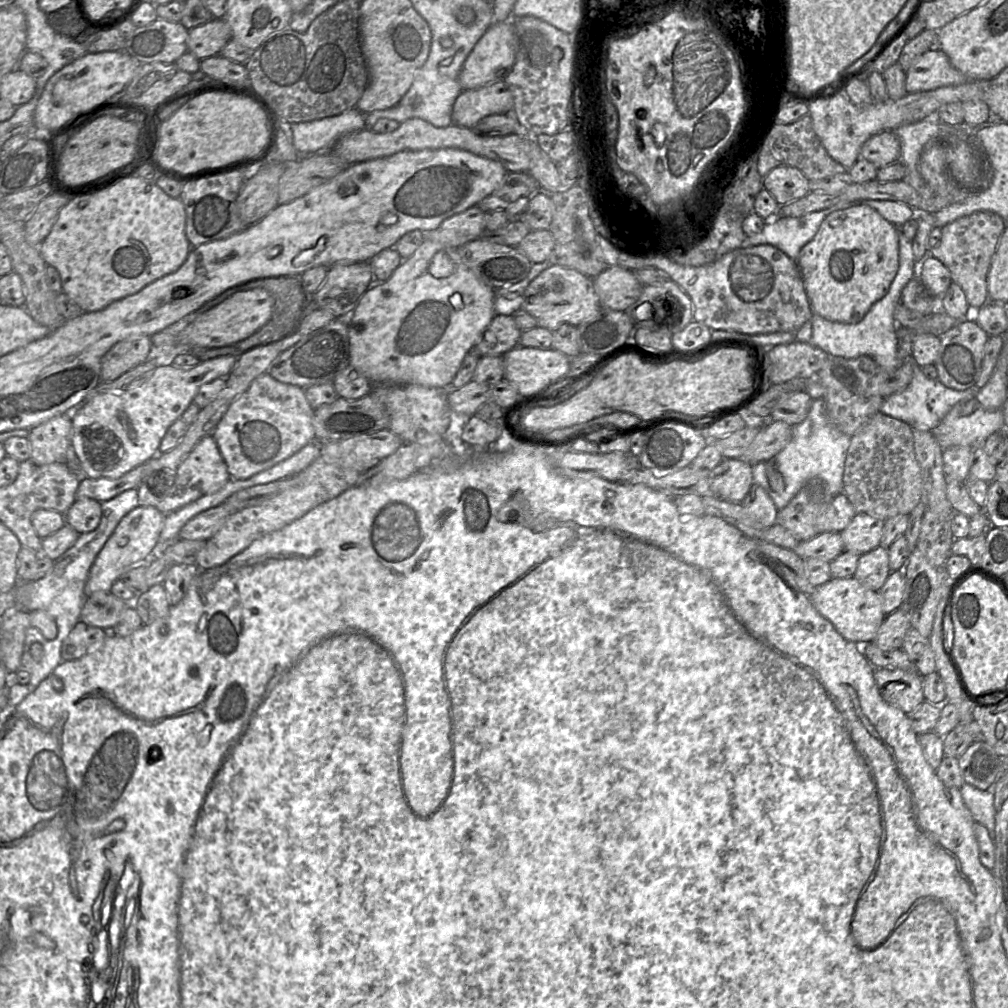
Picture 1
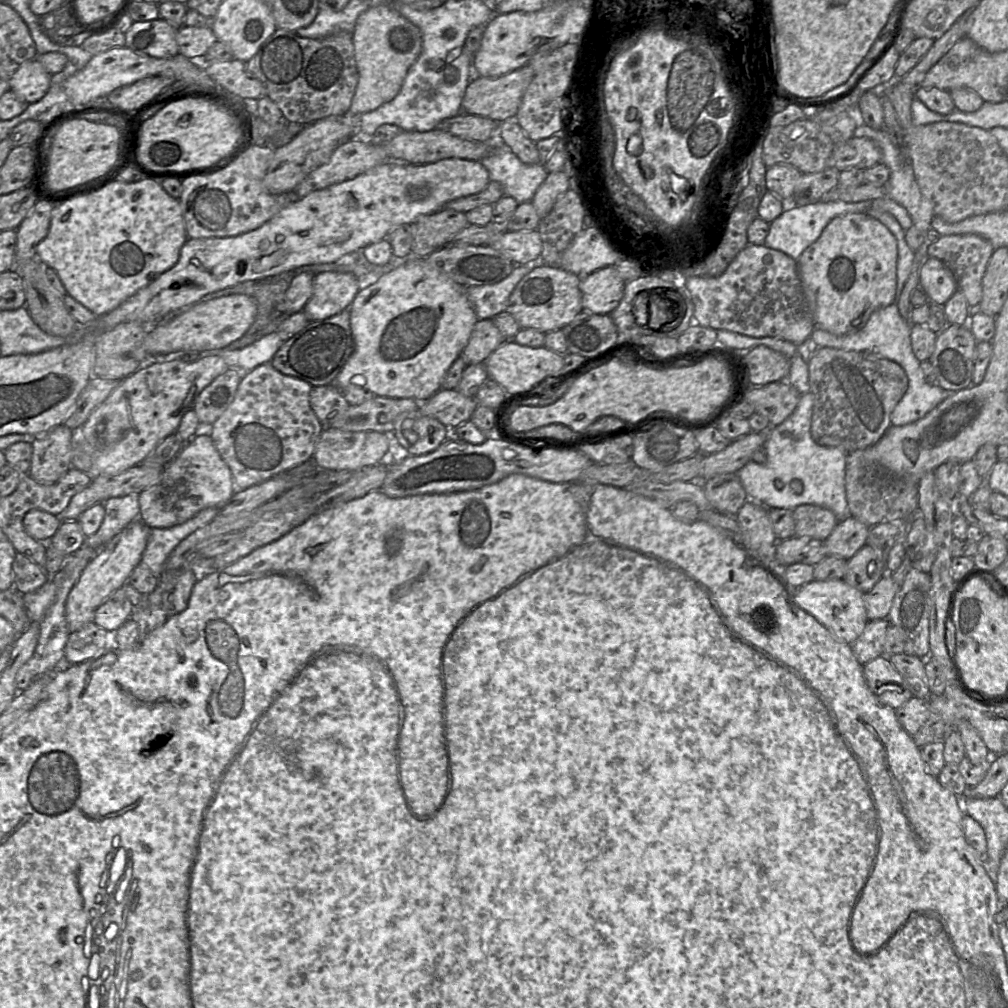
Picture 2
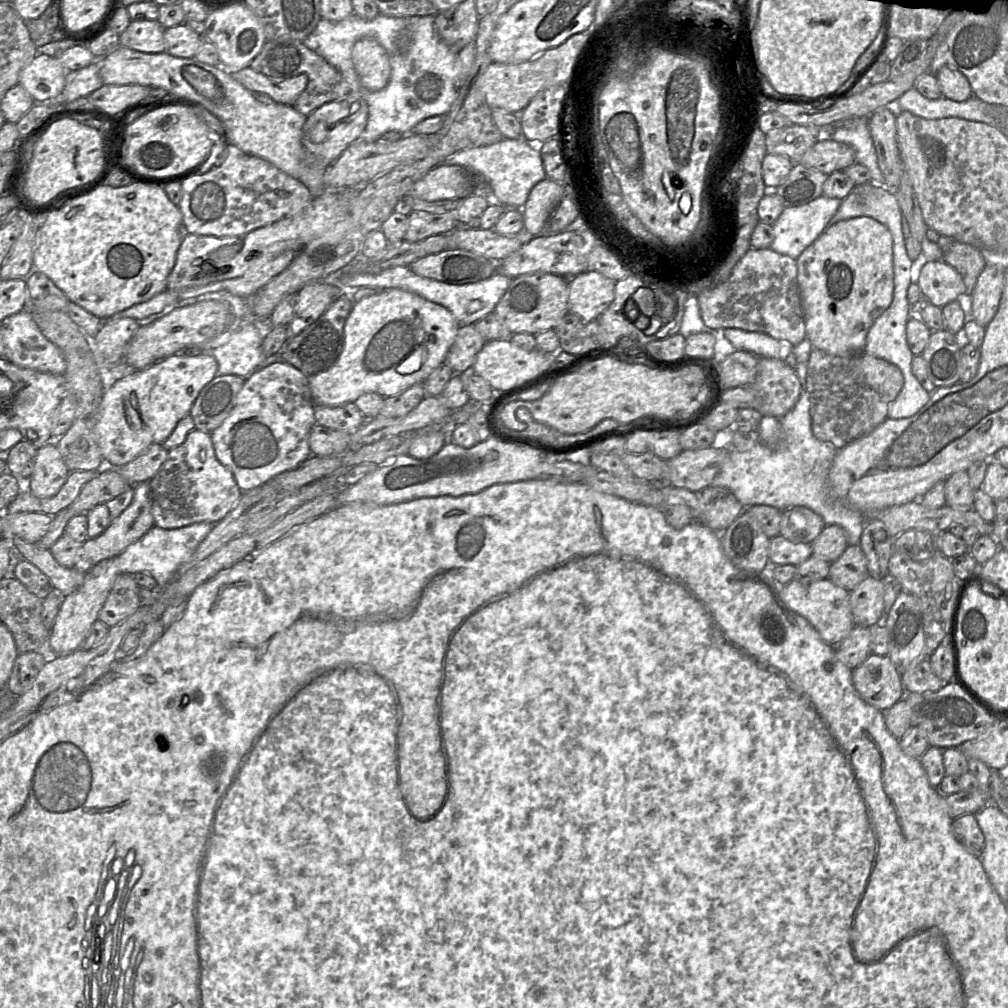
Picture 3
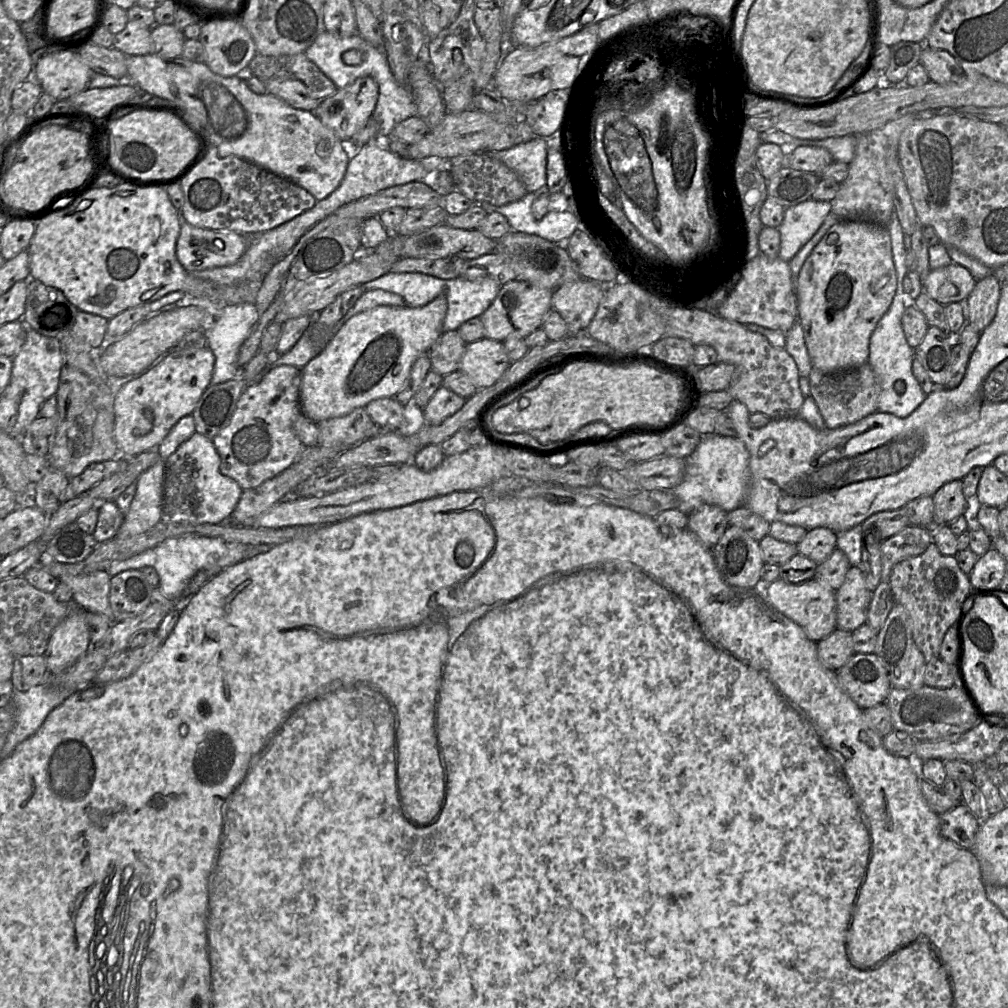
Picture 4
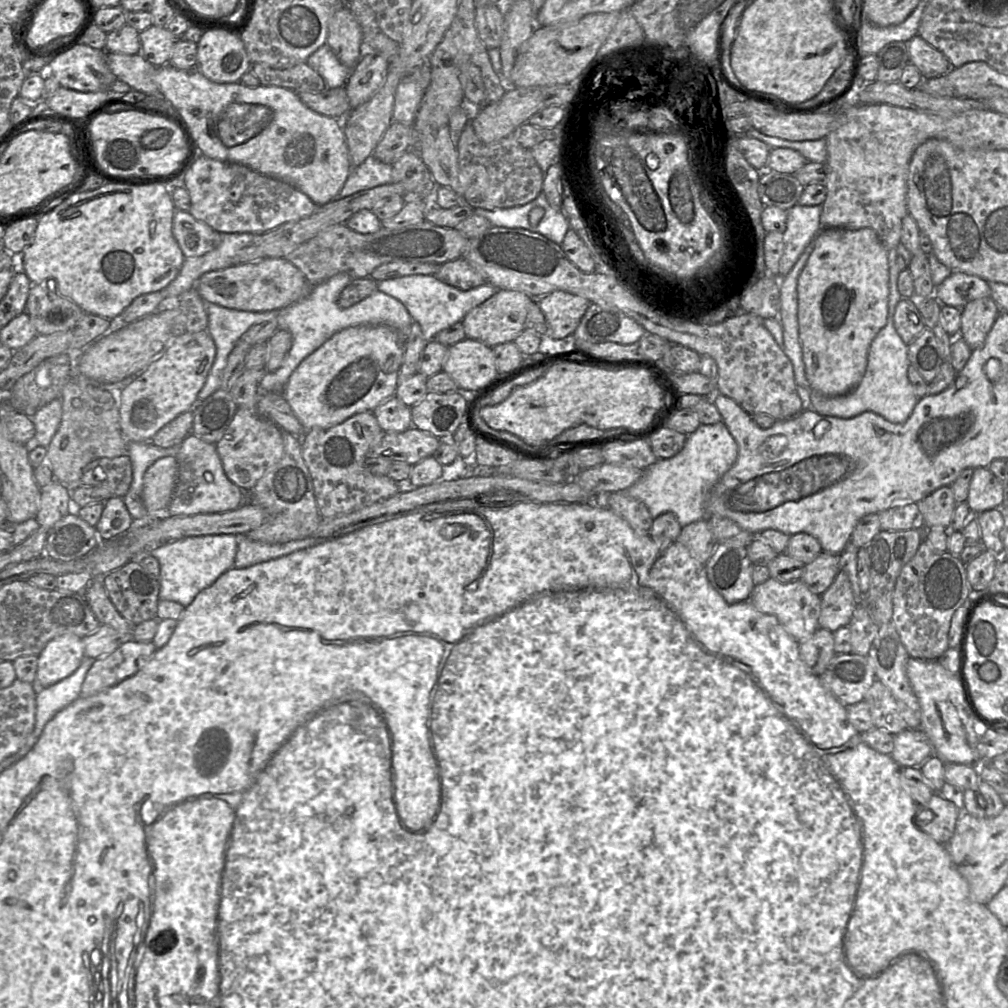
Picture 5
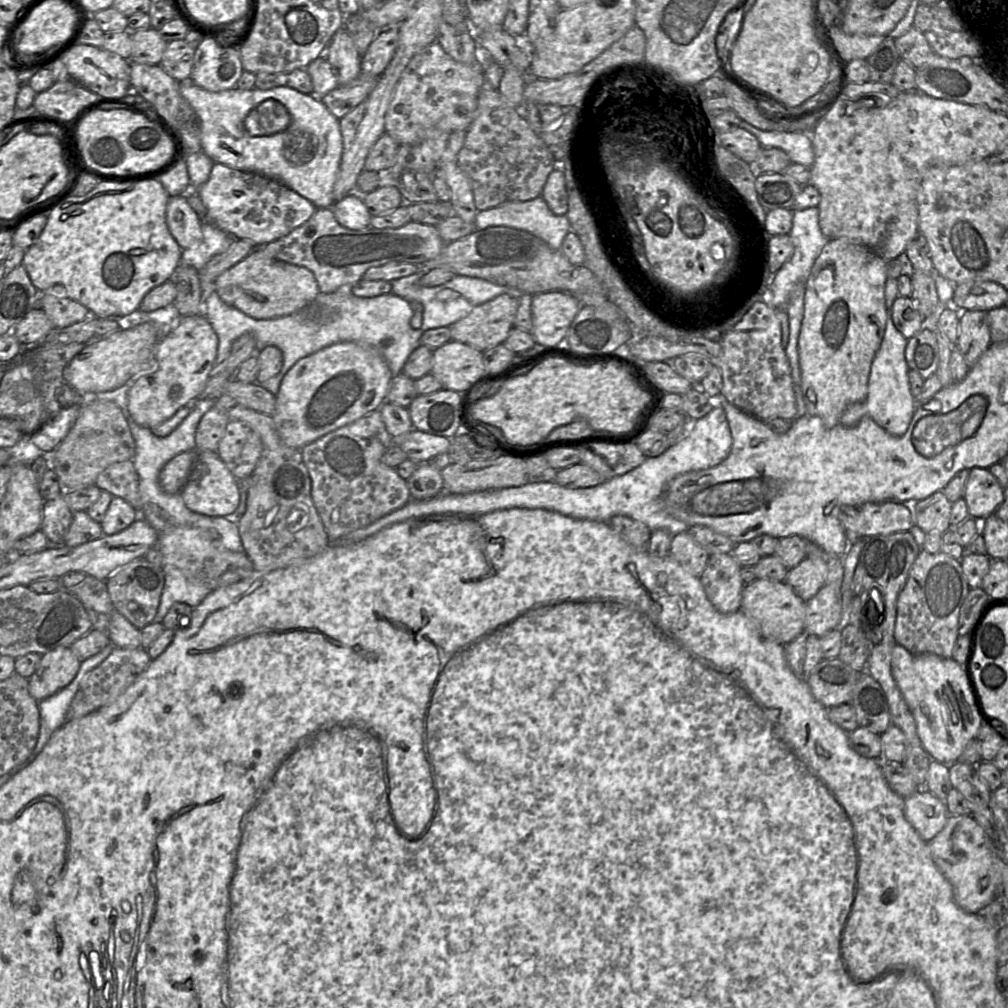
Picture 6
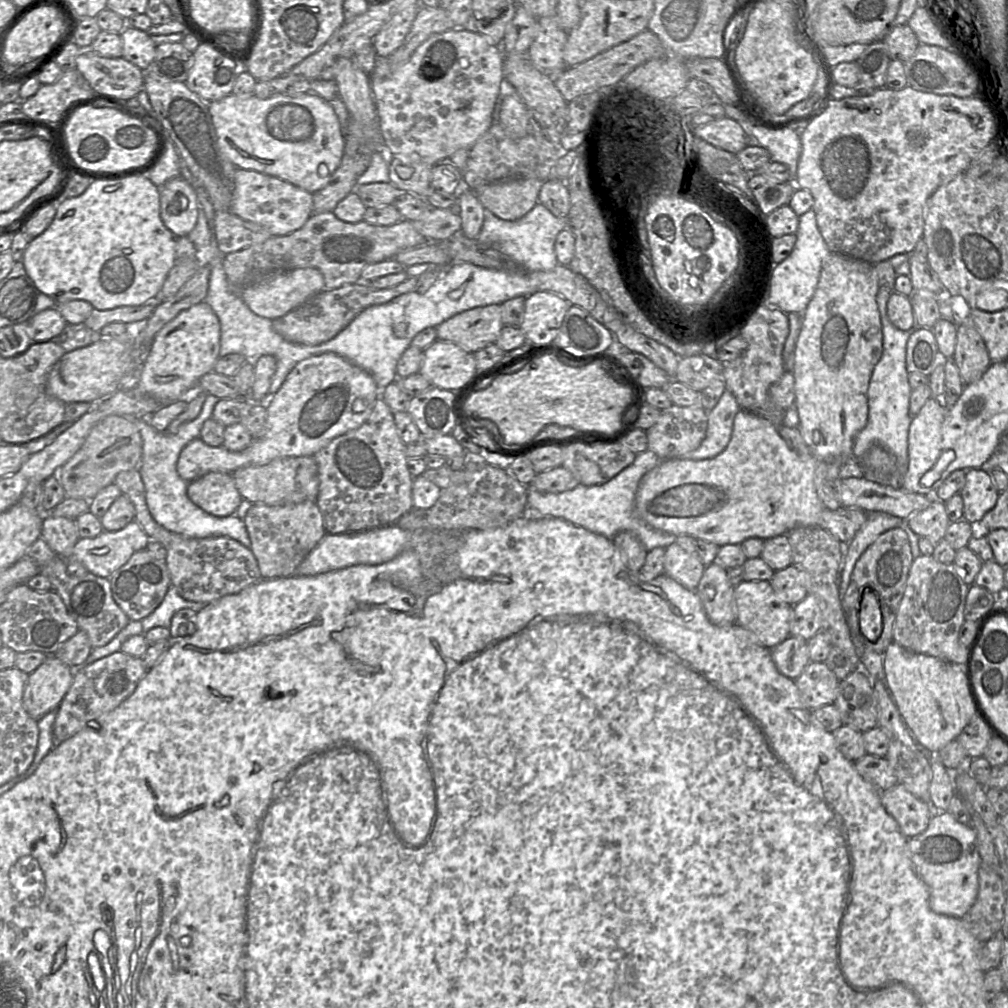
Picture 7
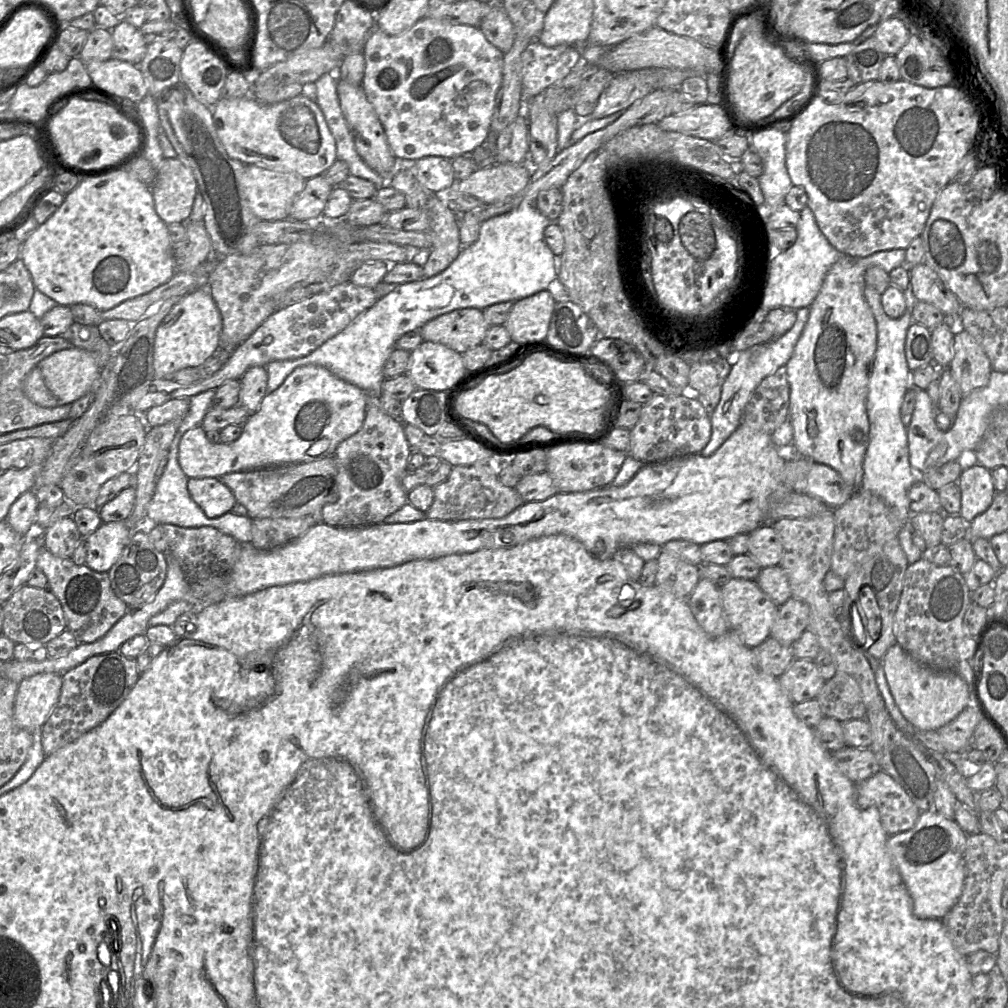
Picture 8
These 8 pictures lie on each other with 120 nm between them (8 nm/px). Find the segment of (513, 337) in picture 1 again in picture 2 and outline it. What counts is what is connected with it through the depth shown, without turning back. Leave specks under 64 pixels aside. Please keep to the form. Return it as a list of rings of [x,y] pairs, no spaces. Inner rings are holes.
[[[492,319],[478,320],[460,357],[469,364],[483,364],[506,341]]]

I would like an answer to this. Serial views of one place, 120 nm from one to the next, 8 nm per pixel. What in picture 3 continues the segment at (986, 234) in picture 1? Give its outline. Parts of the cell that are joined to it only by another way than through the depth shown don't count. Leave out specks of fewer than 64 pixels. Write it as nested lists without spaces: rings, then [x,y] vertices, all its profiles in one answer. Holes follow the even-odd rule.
[[[955,241],[944,250],[942,259],[960,273],[966,293],[970,296],[980,273],[987,265],[980,250],[973,245]]]

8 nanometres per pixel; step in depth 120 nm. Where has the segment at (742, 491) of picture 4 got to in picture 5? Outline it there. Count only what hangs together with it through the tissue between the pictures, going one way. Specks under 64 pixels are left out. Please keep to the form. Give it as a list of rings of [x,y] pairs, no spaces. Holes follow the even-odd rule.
[[[724,422],[713,425],[701,424],[696,431],[687,435],[682,450],[668,459],[658,459],[642,471],[641,477],[626,490],[626,493],[642,501],[653,519],[667,512],[673,513],[681,527],[699,520],[708,520],[706,501],[713,487],[734,465],[738,457],[738,445]]]

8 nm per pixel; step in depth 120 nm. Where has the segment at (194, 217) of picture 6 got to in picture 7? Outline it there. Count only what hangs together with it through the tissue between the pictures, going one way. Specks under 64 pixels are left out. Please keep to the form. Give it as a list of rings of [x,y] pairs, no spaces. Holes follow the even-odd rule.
[[[187,172],[170,179],[162,187],[159,187],[159,191],[160,216],[163,224],[175,237],[187,236],[195,227],[198,218],[197,193],[188,180]]]

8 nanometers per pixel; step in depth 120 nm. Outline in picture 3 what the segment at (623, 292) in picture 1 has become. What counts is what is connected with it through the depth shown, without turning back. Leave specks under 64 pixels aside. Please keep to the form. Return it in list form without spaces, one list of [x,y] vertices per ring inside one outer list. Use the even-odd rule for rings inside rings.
[[[597,271],[568,279],[569,312],[584,320],[597,320],[614,300],[616,282]]]

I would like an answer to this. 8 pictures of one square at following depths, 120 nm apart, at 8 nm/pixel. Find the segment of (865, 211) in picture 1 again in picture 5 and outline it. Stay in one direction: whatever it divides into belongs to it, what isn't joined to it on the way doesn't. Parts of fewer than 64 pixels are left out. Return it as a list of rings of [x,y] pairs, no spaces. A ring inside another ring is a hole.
[[[823,228],[798,278],[798,324],[806,377],[811,390],[834,397],[849,393],[863,379],[871,342],[886,325],[889,301],[888,249],[870,228]]]

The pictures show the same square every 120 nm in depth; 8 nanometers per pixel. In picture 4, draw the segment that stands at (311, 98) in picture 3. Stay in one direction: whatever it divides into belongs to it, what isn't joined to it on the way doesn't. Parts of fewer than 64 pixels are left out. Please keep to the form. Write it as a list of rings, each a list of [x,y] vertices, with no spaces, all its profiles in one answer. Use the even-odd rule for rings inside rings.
[[[305,52],[279,56],[256,53],[246,67],[246,73],[238,75],[244,75],[245,81],[246,77],[251,75],[256,76],[262,81],[269,79],[298,79],[305,84],[311,96],[318,100],[323,100],[338,90],[335,84],[306,56]]]

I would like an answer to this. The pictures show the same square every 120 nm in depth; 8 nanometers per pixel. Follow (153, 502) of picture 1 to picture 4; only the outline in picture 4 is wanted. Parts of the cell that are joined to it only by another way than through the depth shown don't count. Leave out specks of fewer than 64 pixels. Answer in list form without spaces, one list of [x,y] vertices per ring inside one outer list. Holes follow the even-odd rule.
[[[195,432],[166,460],[161,521],[220,524],[229,522],[243,489],[220,471],[221,460],[213,441]]]

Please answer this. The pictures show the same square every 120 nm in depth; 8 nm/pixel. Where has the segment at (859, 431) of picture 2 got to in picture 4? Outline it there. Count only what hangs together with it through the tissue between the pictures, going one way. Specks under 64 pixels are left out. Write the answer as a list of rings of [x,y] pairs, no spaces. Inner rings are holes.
[[[868,362],[857,368],[831,374],[823,373],[812,366],[808,378],[811,396],[815,400],[828,429],[837,429],[854,424],[878,411],[881,387]]]

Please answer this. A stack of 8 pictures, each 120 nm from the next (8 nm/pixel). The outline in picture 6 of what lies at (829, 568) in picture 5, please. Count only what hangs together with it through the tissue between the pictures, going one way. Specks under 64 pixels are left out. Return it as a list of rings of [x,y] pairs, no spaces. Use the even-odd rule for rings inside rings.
[[[804,558],[797,566],[789,569],[784,582],[803,601],[807,602],[826,583],[827,567],[818,558]]]

